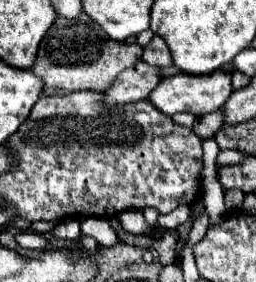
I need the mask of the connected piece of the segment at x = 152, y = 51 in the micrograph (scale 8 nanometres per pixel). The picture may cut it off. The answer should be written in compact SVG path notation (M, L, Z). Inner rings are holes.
M154 36L150 40L150 44L144 48L142 60L148 62L148 64L154 64L154 66L170 66L172 64L170 50L168 50L168 46L164 44L164 40L160 36Z

